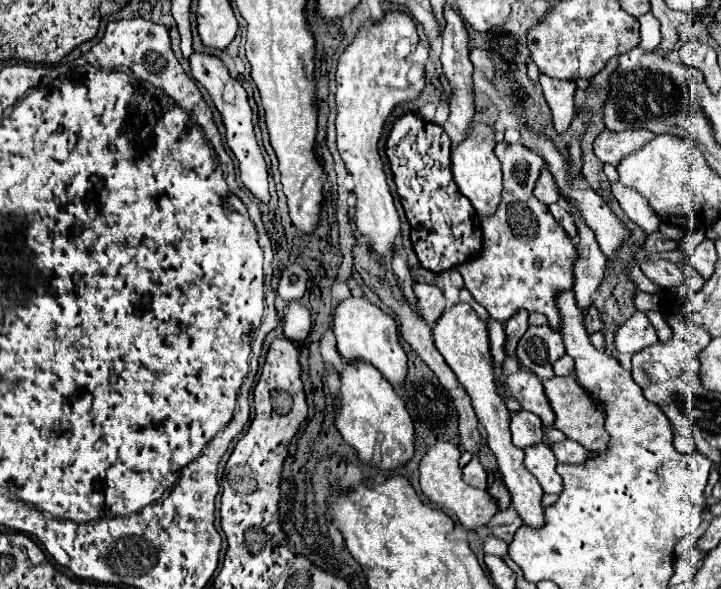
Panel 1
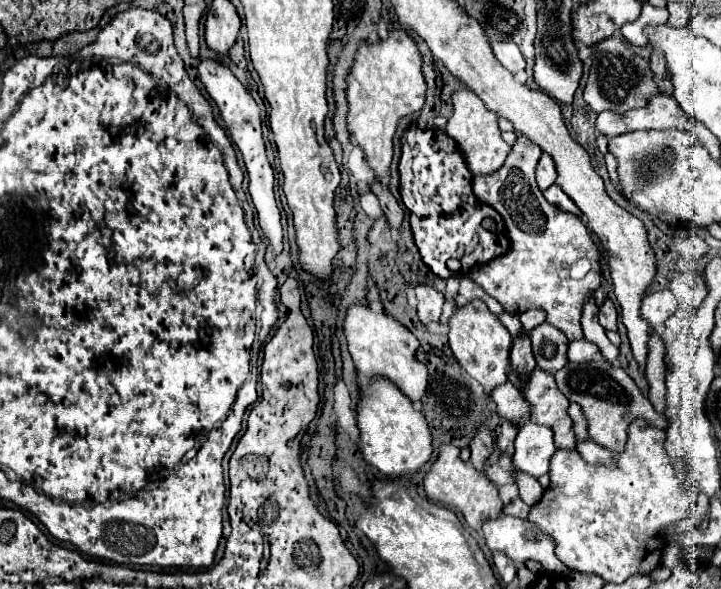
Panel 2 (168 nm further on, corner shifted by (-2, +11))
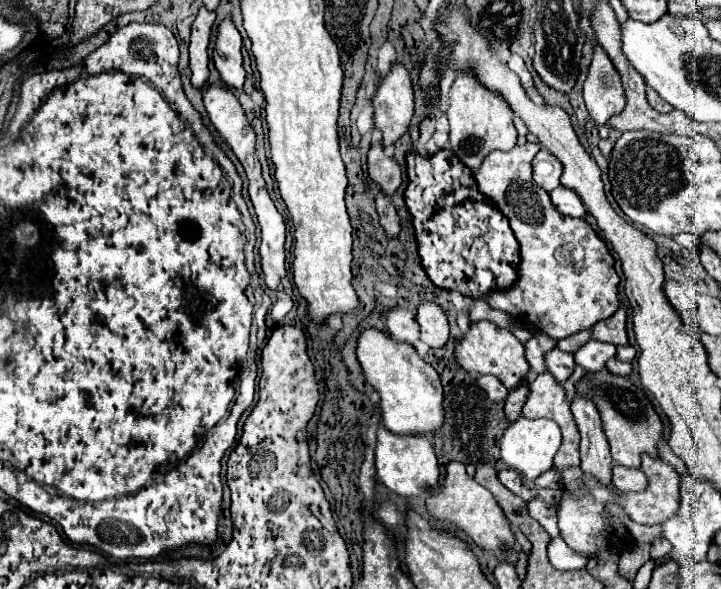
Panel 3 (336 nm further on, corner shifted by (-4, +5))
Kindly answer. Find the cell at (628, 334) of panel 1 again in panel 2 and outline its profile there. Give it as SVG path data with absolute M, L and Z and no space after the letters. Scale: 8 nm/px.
M662 289L662 291L650 293L648 297L644 297L640 313L642 313L642 319L648 321L652 329L658 329L678 309L678 305L680 303L676 301L676 297L668 289Z

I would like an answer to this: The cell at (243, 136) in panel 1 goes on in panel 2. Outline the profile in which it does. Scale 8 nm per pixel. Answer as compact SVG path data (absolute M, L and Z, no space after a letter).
M200 59L198 77L204 83L208 95L216 101L216 105L220 109L220 117L226 123L232 141L238 145L238 149L240 149L240 153L244 157L244 165L246 165L248 179L250 179L250 189L248 191L250 191L252 203L254 203L254 207L258 211L258 225L260 225L264 237L274 247L274 253L280 253L282 251L280 211L278 211L276 201L274 201L274 171L272 171L272 167L268 163L266 147L264 147L264 141L262 141L262 119L260 119L258 105L252 99L252 95L248 93L248 89L230 71L230 67L220 63L218 59Z

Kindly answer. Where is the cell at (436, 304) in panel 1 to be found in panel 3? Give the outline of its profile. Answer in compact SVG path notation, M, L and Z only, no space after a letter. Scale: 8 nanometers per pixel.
M422 303L416 313L416 323L420 325L420 341L424 341L428 347L440 349L446 345L450 329L448 319L438 305Z

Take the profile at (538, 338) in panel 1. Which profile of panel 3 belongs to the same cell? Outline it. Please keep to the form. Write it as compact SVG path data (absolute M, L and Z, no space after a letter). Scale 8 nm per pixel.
M552 349L546 355L546 367L560 383L564 383L574 373L574 365L576 365L574 357L570 353L560 351L560 349Z

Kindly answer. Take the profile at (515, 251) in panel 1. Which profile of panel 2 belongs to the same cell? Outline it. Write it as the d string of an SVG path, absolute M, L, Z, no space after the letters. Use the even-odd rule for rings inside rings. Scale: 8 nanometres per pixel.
M522 135L516 139L504 165L496 173L474 177L474 195L478 201L490 205L502 215L510 247L504 255L472 267L468 277L476 281L488 295L492 295L508 313L520 315L528 309L544 309L546 321L574 341L582 339L582 305L600 287L600 253L592 243L588 229L576 215L560 211L544 199L534 181L534 169L540 155L542 149ZM580 259L588 259L592 269L582 279L574 279L570 269Z

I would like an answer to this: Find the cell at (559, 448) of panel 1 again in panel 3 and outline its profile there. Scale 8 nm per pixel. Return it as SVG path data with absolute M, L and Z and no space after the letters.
M614 465L612 473L614 473L612 483L616 483L616 489L620 489L620 491L638 493L638 491L644 491L648 485L648 479L642 469L628 469L628 467Z

